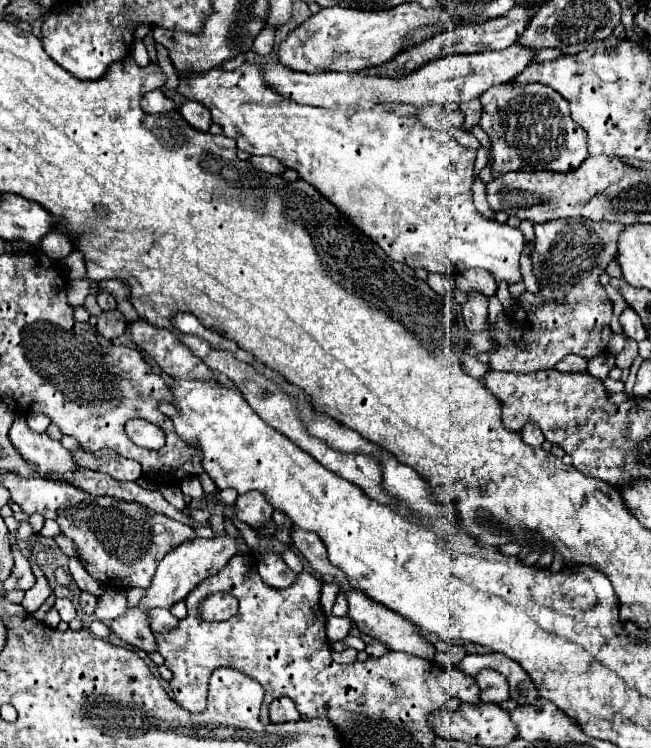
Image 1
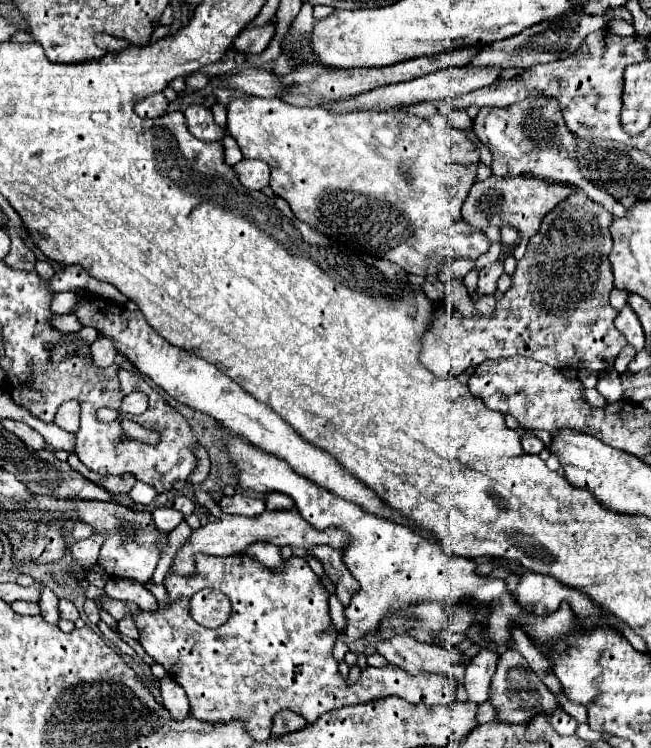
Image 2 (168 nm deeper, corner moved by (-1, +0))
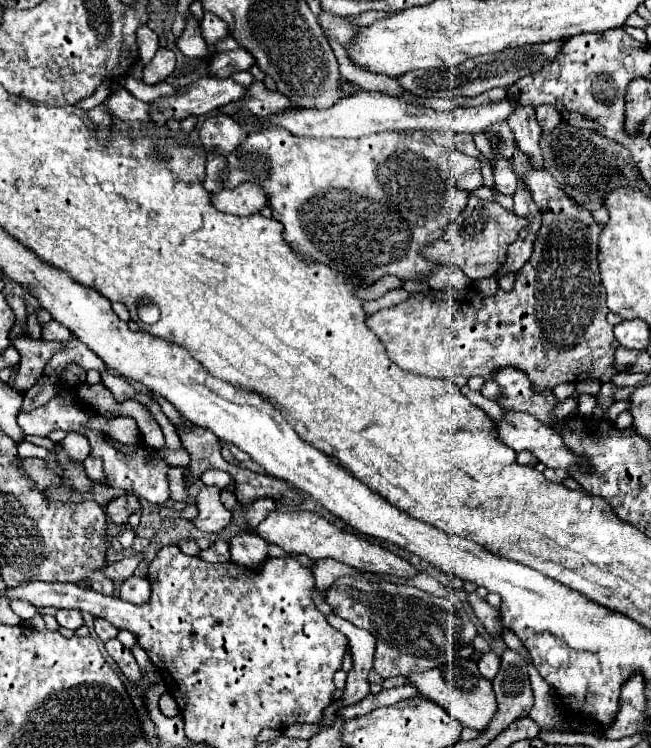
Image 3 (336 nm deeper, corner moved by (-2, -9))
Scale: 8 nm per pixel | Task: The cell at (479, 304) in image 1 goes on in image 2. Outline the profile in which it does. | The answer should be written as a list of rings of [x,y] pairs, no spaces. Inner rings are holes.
[[[493,263],[491,267],[483,267],[479,271],[479,283],[477,283],[477,293],[479,295],[493,295],[497,291],[497,279],[503,275],[503,265]]]

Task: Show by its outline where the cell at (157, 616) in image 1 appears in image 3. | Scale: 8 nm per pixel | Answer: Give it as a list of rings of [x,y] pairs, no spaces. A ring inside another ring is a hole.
[[[138,576],[128,578],[120,588],[120,598],[128,600],[132,604],[144,604],[150,598],[150,582],[146,582],[146,578],[138,578]]]

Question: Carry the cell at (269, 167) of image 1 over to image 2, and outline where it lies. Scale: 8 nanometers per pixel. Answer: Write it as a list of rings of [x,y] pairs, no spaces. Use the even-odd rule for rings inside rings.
[[[243,159],[235,165],[235,173],[239,177],[239,181],[247,187],[247,189],[263,189],[269,185],[269,177],[271,177],[271,167],[265,161],[251,161],[251,159]]]

